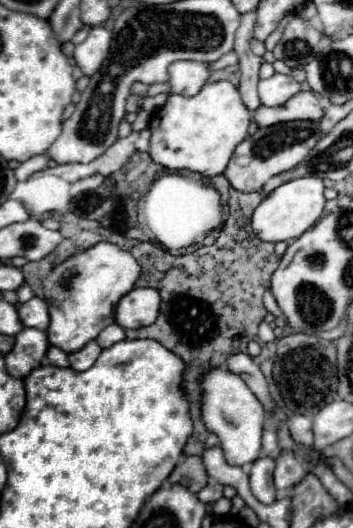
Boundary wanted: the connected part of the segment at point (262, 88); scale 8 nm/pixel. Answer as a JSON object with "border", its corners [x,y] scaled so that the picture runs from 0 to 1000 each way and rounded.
{"border":[[[776,138],[765,150],[731,153],[731,180],[742,199],[788,203],[856,172],[856,161],[827,142]]]}

